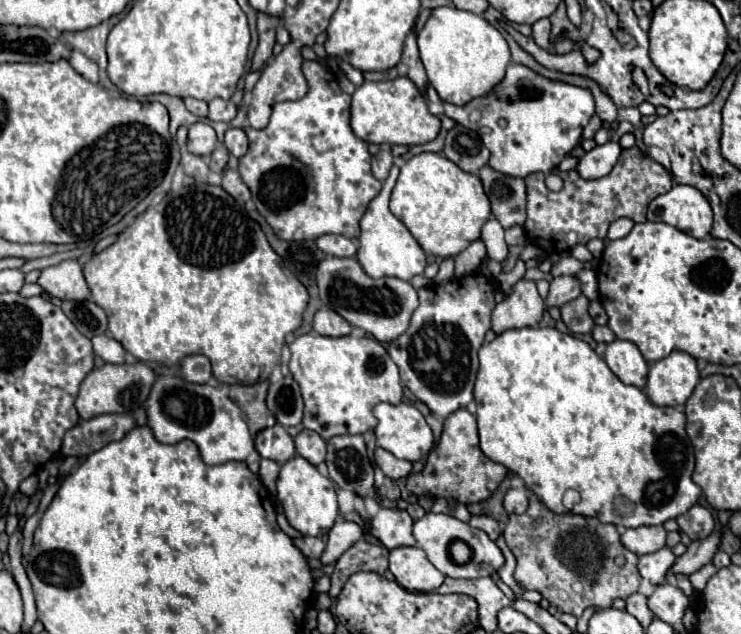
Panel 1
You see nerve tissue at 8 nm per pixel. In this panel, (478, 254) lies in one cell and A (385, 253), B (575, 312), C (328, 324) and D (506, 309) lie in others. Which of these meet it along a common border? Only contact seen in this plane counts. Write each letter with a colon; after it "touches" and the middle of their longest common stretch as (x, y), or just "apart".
A: apart
B: apart
C: apart
D: apart

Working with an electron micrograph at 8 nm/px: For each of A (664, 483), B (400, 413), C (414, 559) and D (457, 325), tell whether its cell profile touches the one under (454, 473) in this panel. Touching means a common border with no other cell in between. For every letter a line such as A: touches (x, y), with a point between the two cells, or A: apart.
A: touches (481, 449)
B: touches (429, 451)
C: apart
D: touches (456, 410)

